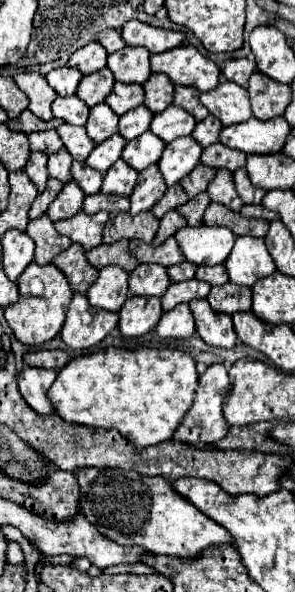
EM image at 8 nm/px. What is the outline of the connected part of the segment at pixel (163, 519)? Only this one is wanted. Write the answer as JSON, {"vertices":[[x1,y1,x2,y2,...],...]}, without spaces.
{"vertices":[[97,467,75,473,81,487,81,513,105,537,119,545,141,545,153,555,179,559,199,557,207,547,235,547,229,531,203,515,195,505,189,505,165,477,143,477,137,471]]}

